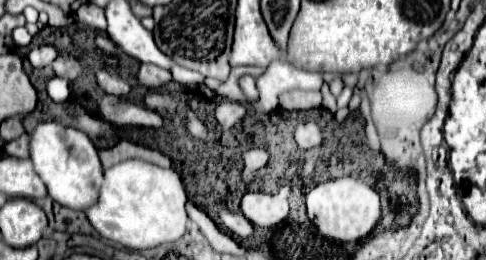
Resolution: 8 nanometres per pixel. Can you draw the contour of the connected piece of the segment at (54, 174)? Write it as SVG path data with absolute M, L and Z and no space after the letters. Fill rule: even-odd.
M41 122L31 134L31 160L35 172L45 182L49 196L65 208L87 210L99 198L103 184L103 168L95 144L81 130L61 126L57 122Z

